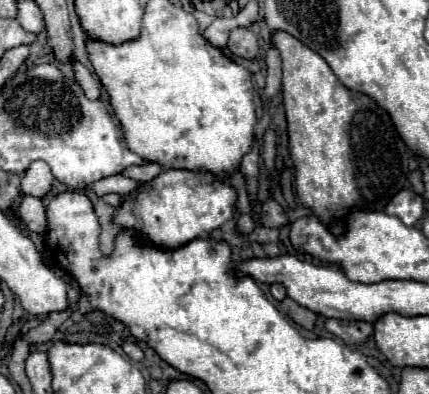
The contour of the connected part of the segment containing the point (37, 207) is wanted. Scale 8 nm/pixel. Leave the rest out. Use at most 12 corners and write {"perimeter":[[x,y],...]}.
{"perimeter":[[25,195],[19,217],[33,233],[45,233],[41,199]]}

